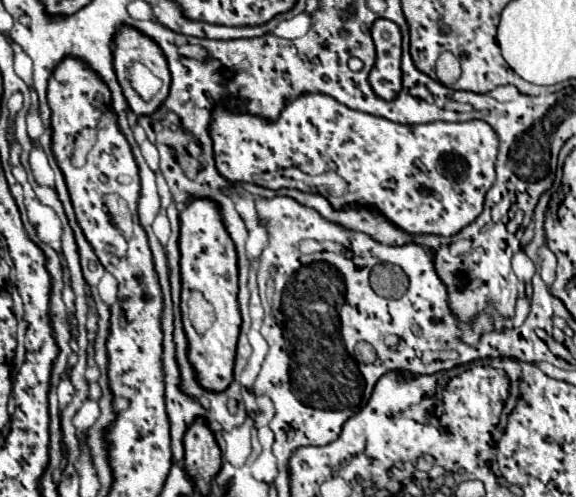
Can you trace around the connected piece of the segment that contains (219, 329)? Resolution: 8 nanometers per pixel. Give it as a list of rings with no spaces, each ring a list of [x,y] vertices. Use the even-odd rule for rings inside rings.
[[[209,199],[191,201],[179,215],[179,265],[181,265],[181,311],[183,327],[187,335],[187,359],[195,369],[197,383],[207,391],[225,391],[233,381],[233,363],[235,363],[235,345],[241,327],[241,315],[237,305],[237,253],[233,243],[221,223],[219,207]],[[193,291],[201,291],[203,297],[215,309],[213,327],[203,333],[193,331],[193,325],[187,317],[187,299]]]

